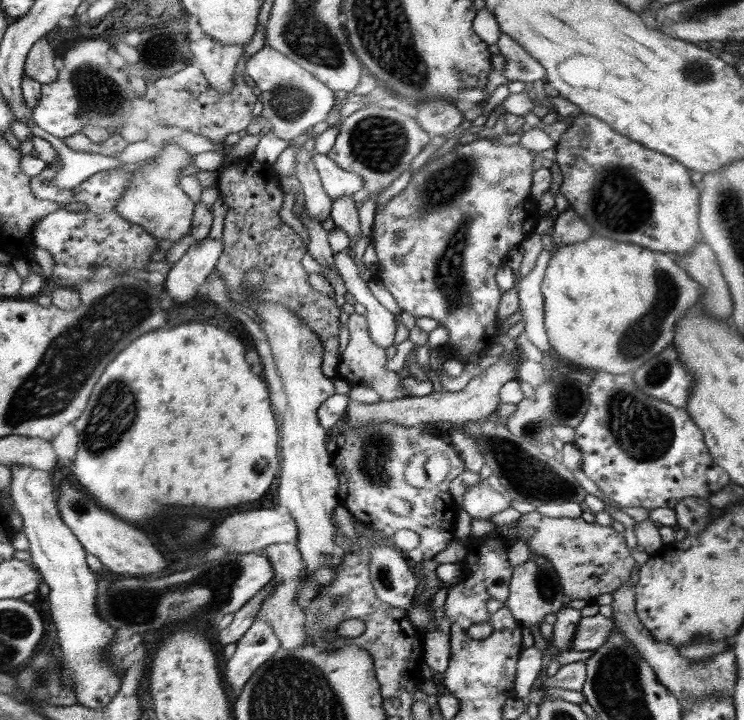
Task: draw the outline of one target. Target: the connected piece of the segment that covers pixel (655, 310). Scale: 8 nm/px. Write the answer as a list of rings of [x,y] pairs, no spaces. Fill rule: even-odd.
[[[600,236],[559,246],[548,262],[541,291],[552,353],[556,356],[558,352],[562,362],[567,364],[572,360],[578,366],[612,374],[638,370],[647,360],[668,348],[673,342],[675,324],[701,298],[701,286],[690,280],[686,269],[674,264],[670,256]]]

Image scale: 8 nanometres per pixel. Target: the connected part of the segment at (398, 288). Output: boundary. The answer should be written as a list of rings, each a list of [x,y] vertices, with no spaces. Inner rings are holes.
[[[481,137],[474,142],[470,142],[470,144],[458,144],[452,152],[448,152],[445,156],[434,161],[428,160],[424,169],[419,168],[417,174],[412,175],[404,191],[388,200],[385,205],[376,207],[376,215],[371,230],[372,235],[370,236],[376,256],[378,256],[379,272],[377,272],[376,279],[382,281],[388,292],[394,296],[402,311],[410,312],[414,317],[428,316],[434,318],[439,325],[448,329],[448,342],[443,347],[447,348],[449,352],[455,350],[455,359],[461,365],[468,362],[468,358],[472,354],[483,353],[498,341],[497,310],[503,292],[496,282],[496,271],[502,266],[502,263],[507,261],[508,253],[512,249],[520,247],[521,242],[526,240],[528,235],[535,230],[542,217],[538,210],[537,201],[531,196],[532,175],[535,172],[532,167],[532,156],[532,153],[520,143],[505,146],[500,140],[492,140],[486,137]],[[397,258],[402,258],[401,264],[396,264],[395,260]]]

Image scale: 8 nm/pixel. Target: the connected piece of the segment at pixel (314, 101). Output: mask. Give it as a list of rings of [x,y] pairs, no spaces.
[[[268,43],[250,56],[244,64],[246,78],[261,90],[259,100],[263,102],[262,117],[272,123],[272,132],[282,140],[289,142],[306,131],[312,130],[314,125],[325,121],[332,107],[335,105],[335,93],[311,72],[275,51]]]

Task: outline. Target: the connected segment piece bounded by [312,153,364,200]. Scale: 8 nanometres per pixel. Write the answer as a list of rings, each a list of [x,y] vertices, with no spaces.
[[[314,153],[312,163],[319,172],[322,188],[332,200],[342,196],[351,197],[364,188],[362,177],[358,176],[356,172],[342,170],[324,154]]]

